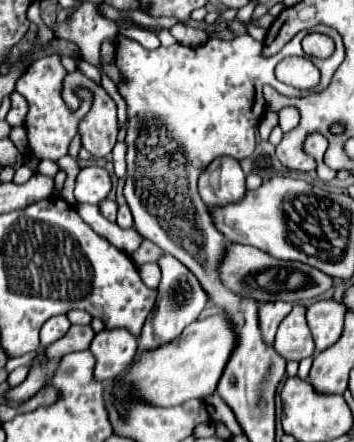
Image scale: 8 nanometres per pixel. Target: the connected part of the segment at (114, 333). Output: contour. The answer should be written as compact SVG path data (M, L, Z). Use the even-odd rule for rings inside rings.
M105 328L95 334L89 350L97 358L95 380L111 382L115 380L137 354L137 338L125 328Z

